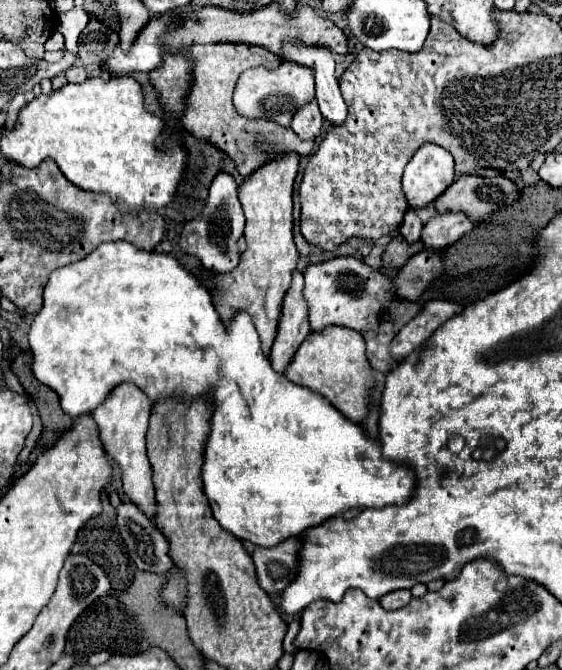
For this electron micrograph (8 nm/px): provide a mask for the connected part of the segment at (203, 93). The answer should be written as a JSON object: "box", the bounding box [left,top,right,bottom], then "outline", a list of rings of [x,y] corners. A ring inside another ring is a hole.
{"box":[183,44,315,178],"outline":[[[193,44],[191,54],[195,58],[195,80],[183,114],[185,130],[189,130],[197,140],[207,142],[231,156],[237,172],[243,178],[253,174],[257,168],[283,158],[285,154],[311,154],[315,146],[313,140],[299,140],[295,138],[295,132],[291,132],[291,128],[283,126],[249,126],[249,120],[237,114],[233,106],[231,96],[239,74],[253,66],[275,70],[281,64],[281,58],[277,54],[261,46],[247,44]]]}

